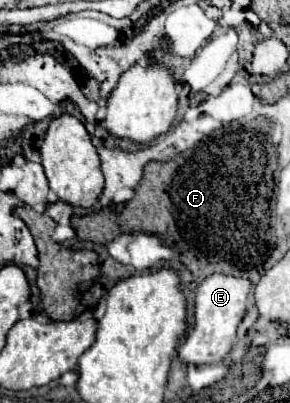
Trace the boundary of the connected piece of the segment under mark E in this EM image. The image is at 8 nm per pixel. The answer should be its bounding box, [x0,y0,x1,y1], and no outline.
[178,274,252,364]

